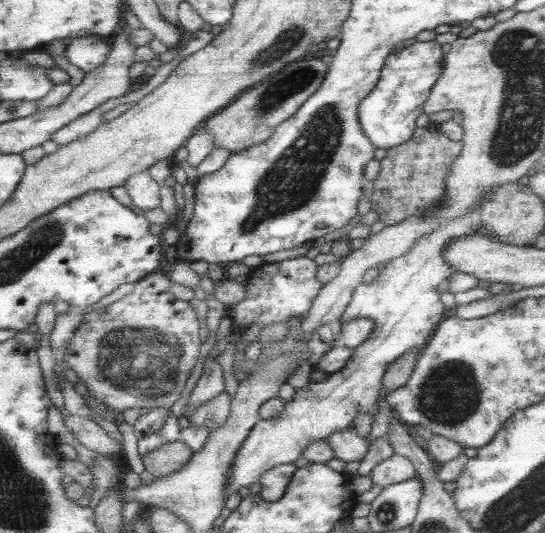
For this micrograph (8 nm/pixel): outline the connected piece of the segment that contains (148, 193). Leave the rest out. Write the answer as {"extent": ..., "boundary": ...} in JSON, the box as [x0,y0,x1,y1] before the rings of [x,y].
{"extent":[123,171,162,210],"boundary":[[[147,171],[130,176],[123,184],[133,201],[141,210],[153,210],[161,206],[159,188],[162,182],[152,177]]]}

